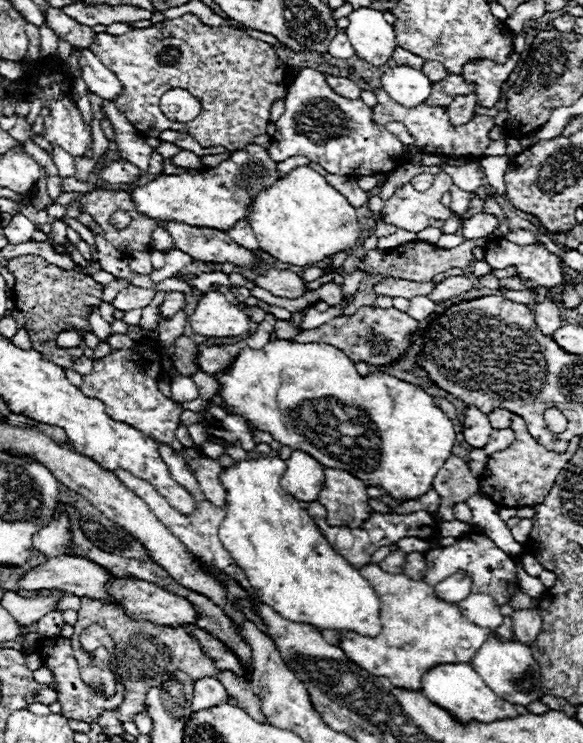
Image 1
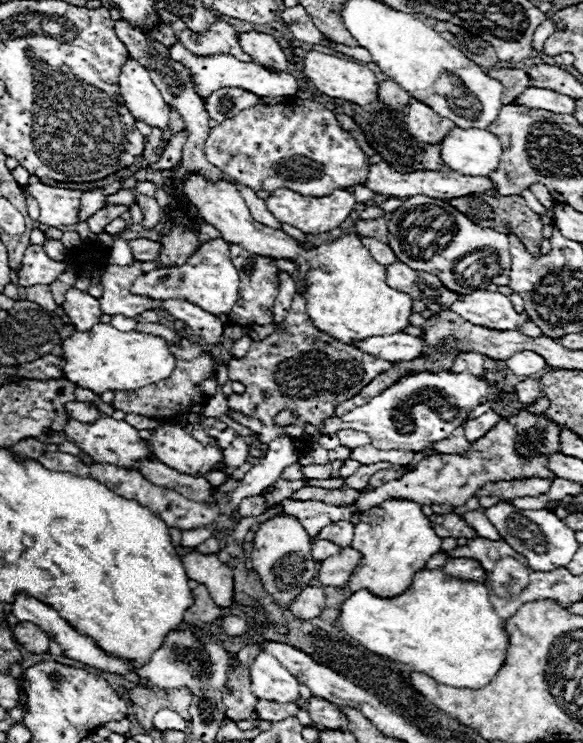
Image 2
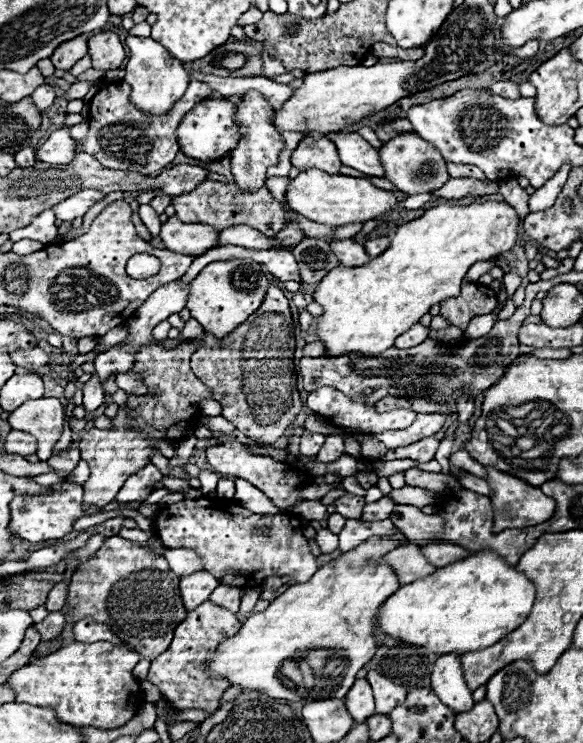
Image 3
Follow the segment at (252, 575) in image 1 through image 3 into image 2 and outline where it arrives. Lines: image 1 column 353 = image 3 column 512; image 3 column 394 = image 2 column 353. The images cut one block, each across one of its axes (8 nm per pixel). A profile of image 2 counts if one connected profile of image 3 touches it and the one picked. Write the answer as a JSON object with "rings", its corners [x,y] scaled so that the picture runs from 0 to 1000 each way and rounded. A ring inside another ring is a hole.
{"rings":[[[720,767],[707,778],[707,789],[679,805],[648,805],[635,794],[611,794],[583,813],[583,845],[614,861],[624,872],[672,886],[676,891],[700,894],[710,904],[727,904],[779,926],[827,926],[834,923],[868,888],[871,853],[864,851],[861,832],[847,824],[837,808],[837,791],[820,783],[796,783],[762,773],[758,767]]]}

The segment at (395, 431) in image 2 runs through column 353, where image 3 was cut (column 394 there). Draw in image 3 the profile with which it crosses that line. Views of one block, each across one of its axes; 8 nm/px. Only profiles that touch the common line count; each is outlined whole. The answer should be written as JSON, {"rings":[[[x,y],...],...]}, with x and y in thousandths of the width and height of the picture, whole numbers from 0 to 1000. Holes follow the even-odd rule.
{"rings":[[[552,520],[539,528],[532,528],[528,538],[525,538],[528,549],[539,557],[556,560],[563,568],[587,573],[587,576],[614,576],[624,581],[655,581],[655,579],[693,579],[693,573],[703,573],[714,565],[714,555],[707,552],[669,552],[669,555],[655,555],[648,557],[642,546],[624,546],[621,541],[590,533],[587,528],[566,522],[566,520]]]}

